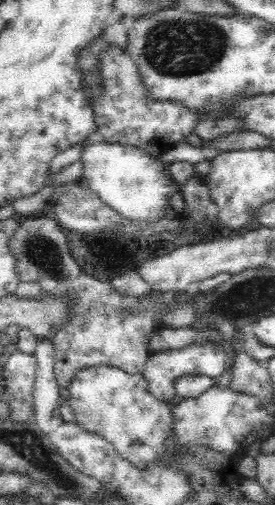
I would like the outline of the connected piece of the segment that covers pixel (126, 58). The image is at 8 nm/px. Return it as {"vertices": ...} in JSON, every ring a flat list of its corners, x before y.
{"vertices":[[119,45,109,46,100,54,98,73,100,93,96,103,92,104,95,136,107,143,123,143,145,149,152,156,184,141,200,124,200,114,187,109,177,101,159,101,143,85,137,65,125,48]]}

